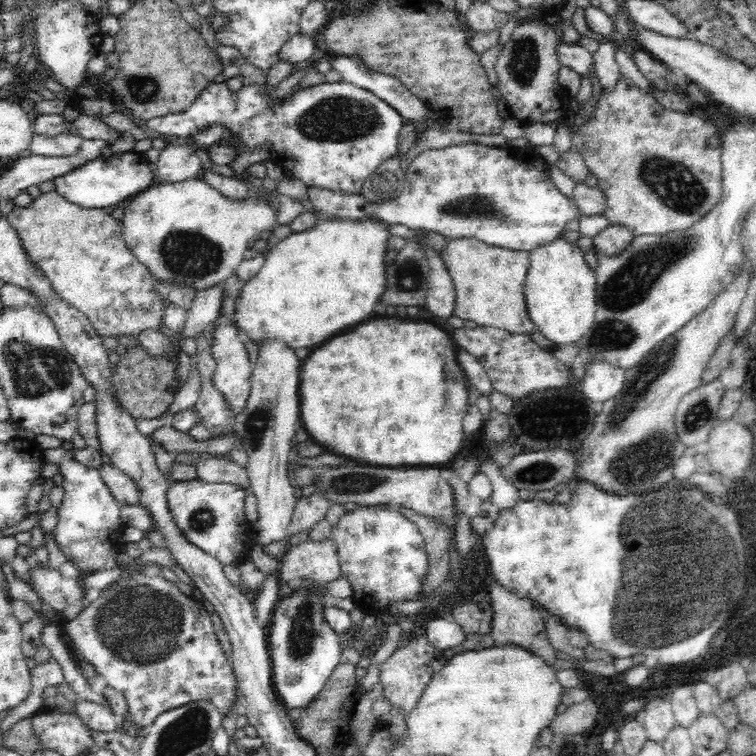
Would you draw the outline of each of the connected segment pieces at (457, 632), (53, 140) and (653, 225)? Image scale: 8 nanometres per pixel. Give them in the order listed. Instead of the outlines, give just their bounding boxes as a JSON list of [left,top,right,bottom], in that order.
[[425,618,467,651],[29,132,82,158],[571,74,723,236]]

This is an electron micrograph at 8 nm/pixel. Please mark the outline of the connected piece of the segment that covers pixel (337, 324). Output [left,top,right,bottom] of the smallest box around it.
[233,218,390,351]

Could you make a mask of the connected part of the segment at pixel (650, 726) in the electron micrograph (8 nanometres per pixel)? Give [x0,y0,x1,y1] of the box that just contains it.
[644,698,677,744]

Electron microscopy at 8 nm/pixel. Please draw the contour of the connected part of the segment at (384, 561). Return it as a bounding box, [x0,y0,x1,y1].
[332,505,428,617]

